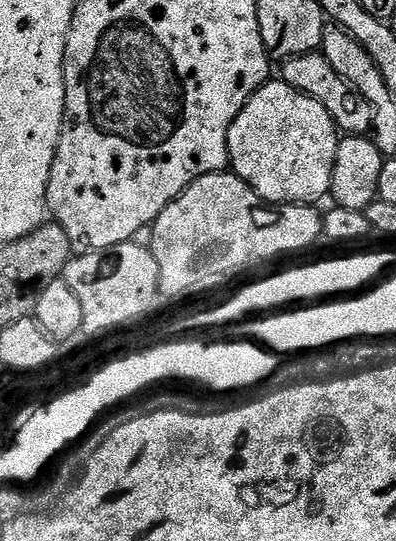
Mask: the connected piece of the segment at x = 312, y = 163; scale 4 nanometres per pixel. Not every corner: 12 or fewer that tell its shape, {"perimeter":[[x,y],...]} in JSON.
{"perimeter":[[269,80],[229,128],[229,166],[268,204],[319,204],[340,137]]}

